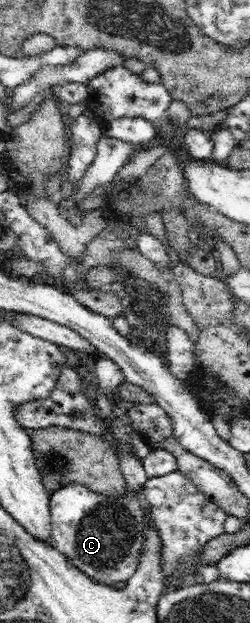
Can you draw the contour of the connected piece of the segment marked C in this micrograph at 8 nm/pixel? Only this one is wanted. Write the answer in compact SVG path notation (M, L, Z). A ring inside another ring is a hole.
M179 471L150 477L140 492L128 488L123 495L103 495L93 492L82 484L66 484L50 495L49 510L51 511L50 536L51 545L70 558L91 580L107 586L119 581L128 581L136 572L142 560L144 548L144 526L148 519L158 531L161 538L161 571L167 589L193 584L196 576L196 558L202 554L202 548L213 538L224 534L224 523L228 518L226 512L217 506L210 497L202 494L188 476Z

